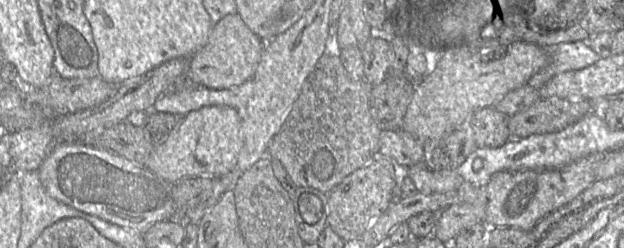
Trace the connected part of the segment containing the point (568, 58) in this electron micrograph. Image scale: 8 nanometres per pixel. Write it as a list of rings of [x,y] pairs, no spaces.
[[[587,40],[560,42],[552,47],[543,48],[548,50],[550,60],[526,83],[538,89],[556,74],[588,67],[600,59]]]

